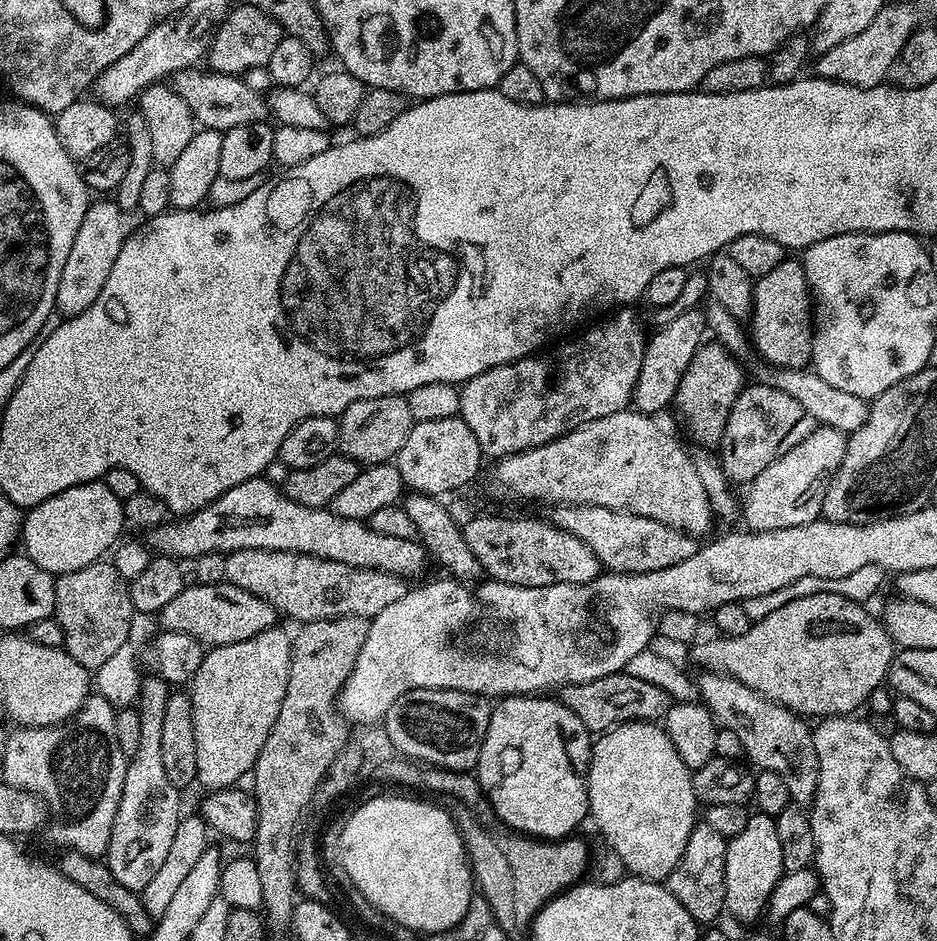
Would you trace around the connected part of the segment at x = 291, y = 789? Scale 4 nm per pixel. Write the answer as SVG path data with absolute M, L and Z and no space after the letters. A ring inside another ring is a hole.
M340 616L327 620L316 620L305 623L300 633L292 636L292 657L290 658L290 678L286 682L286 698L282 698L282 710L278 710L278 718L274 718L274 726L266 738L266 746L256 759L251 770L250 791L256 797L258 810L258 830L254 841L254 859L258 866L258 875L262 882L262 905L267 919L276 924L291 925L292 909L298 896L296 887L296 823L304 812L304 807L313 803L316 787L328 773L334 758L344 749L344 743L350 738L349 725L342 715L338 701L340 691L344 689L346 678L354 670L354 662L358 662L358 654L362 650L362 642L366 642L369 621L362 617Z

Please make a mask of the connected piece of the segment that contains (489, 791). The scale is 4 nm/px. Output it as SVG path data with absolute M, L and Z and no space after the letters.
M544 694L509 696L493 707L474 775L486 794L487 804L494 806L501 825L508 827L509 824L517 828L517 833L533 838L559 840L571 837L575 833L572 831L584 819L589 819L588 766L594 740L578 714L561 704L559 699L547 700L546 697Z

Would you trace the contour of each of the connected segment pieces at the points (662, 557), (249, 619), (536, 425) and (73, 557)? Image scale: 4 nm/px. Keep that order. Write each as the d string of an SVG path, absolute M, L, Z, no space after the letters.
M558 504L551 512L551 523L566 530L566 534L574 534L574 538L582 538L582 542L586 542L586 546L594 550L608 572L663 574L666 566L678 566L678 562L690 558L690 554L694 554L698 547L693 537L662 522L654 522L654 518L633 512L619 512L613 508L589 504Z
M227 582L189 583L178 598L166 602L158 613L163 631L185 632L205 646L246 642L246 638L254 638L254 634L262 634L262 630L277 627L276 618L278 611L270 602Z
M621 307L611 313L612 320L604 320L593 328L585 327L579 333L580 360L576 360L572 352L566 353L561 360L545 354L533 354L509 364L494 366L459 385L459 417L466 422L466 426L470 426L474 438L478 438L481 453L491 458L513 456L515 452L525 452L565 436L570 430L594 418L606 418L606 414L625 411L631 405L628 403L634 400L646 343L644 324L632 311L631 307Z
M103 479L92 480L89 484L70 486L70 490L62 490L46 498L41 504L27 509L22 520L22 552L38 566L42 566L42 570L53 574L82 570L86 566L95 564L97 560L107 557L121 539L120 531L125 531L125 528L123 500L114 496Z

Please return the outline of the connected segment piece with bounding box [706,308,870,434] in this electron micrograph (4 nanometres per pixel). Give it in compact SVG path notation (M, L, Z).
M712 308L712 311L709 309L706 315L711 337L730 353L753 383L773 387L788 394L790 398L801 403L802 408L810 414L815 423L823 427L838 429L840 432L850 434L865 424L870 410L866 400L844 390L835 389L828 382L823 382L821 376L810 368L784 368L770 363L756 351L755 345L750 343L750 336L745 325L734 318L730 312Z

